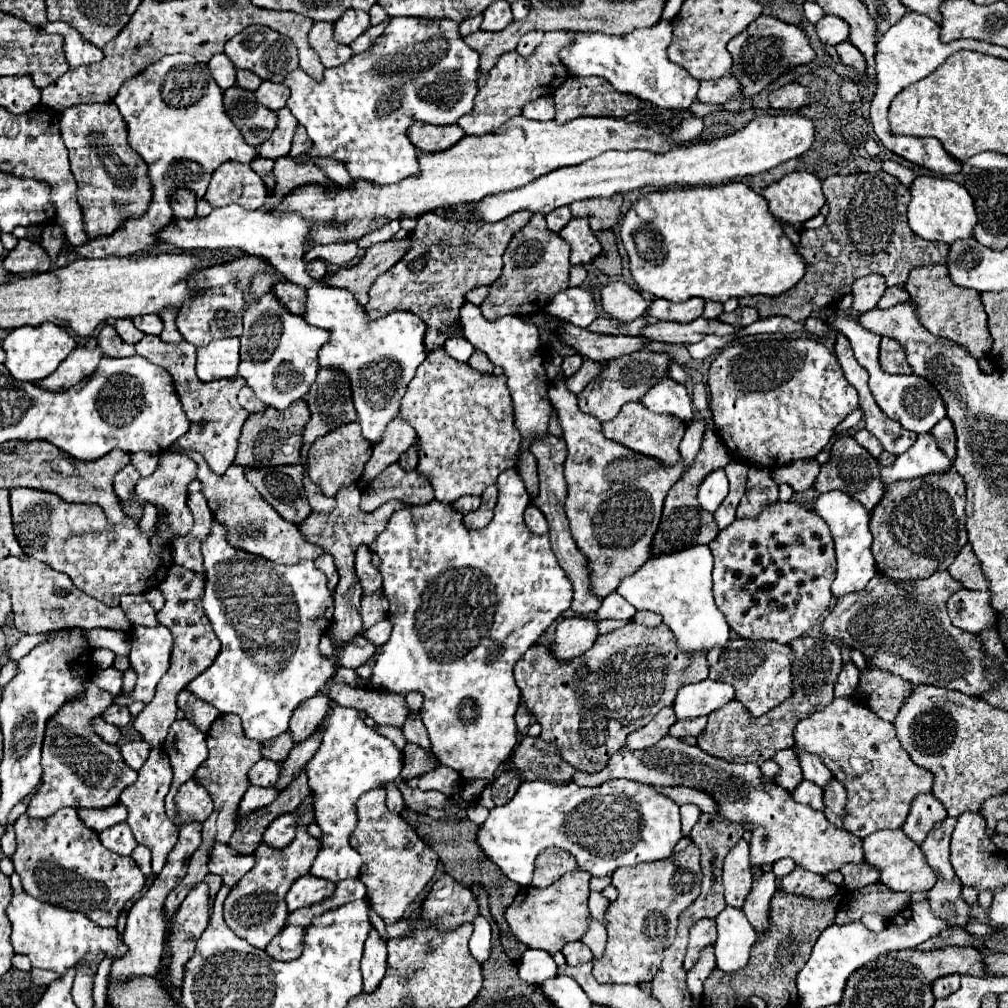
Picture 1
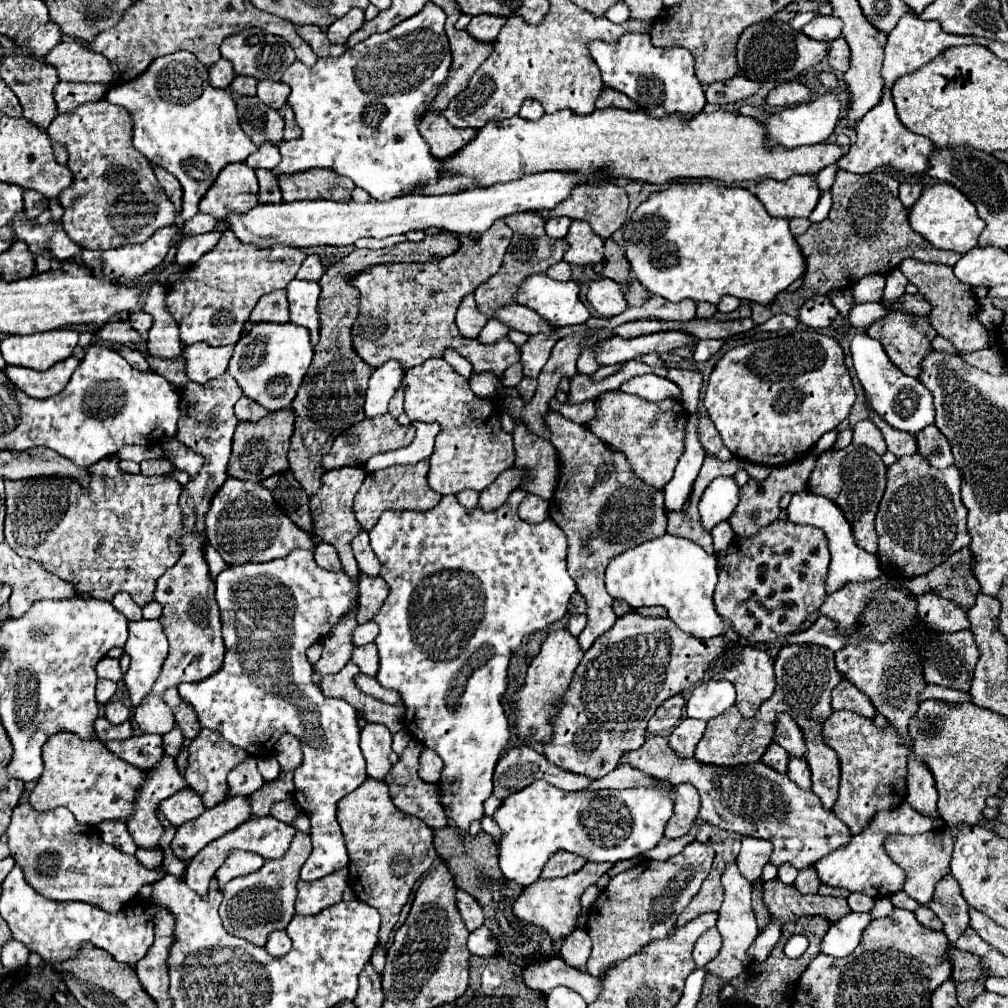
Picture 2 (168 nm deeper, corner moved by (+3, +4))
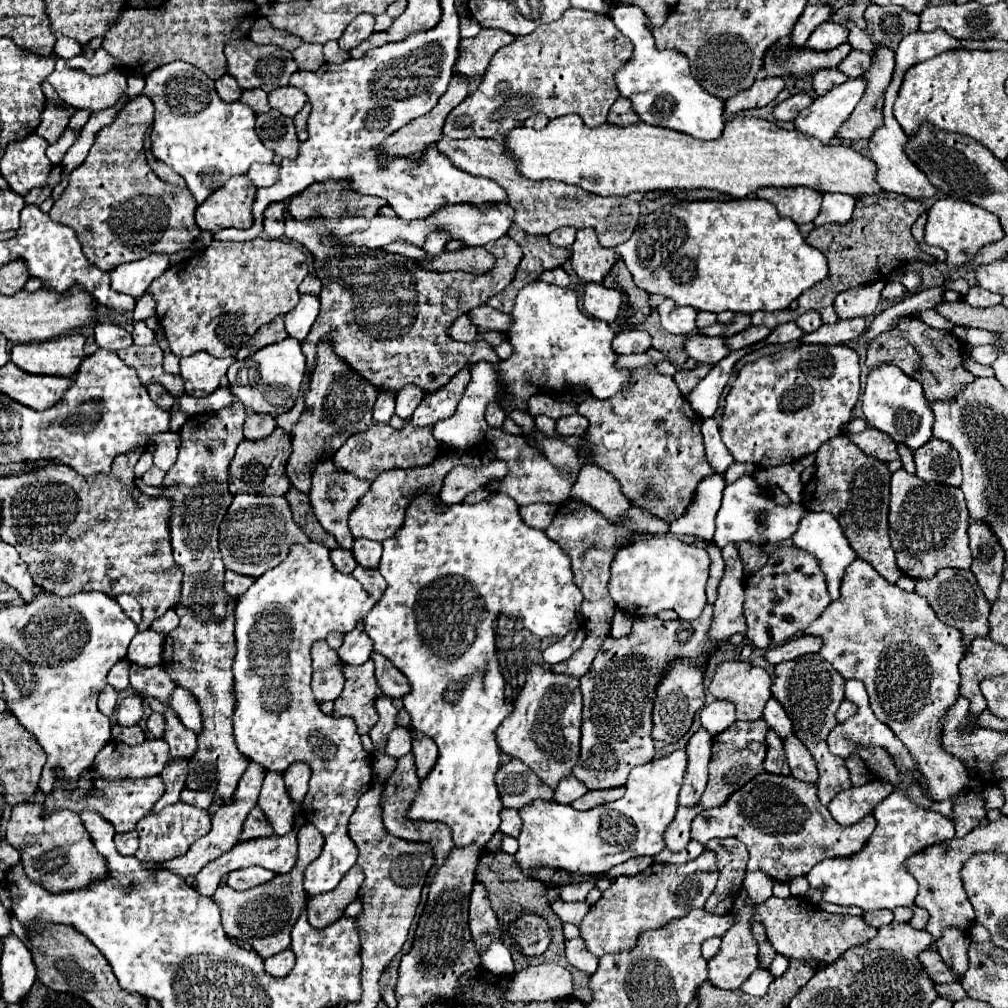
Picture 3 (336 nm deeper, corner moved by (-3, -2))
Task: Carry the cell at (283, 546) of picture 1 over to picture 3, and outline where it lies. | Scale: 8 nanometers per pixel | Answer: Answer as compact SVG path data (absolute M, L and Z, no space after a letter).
M236 494L224 520L220 522L220 556L224 566L236 574L260 576L278 566L292 544L308 544L310 538L292 520L288 502L282 496Z

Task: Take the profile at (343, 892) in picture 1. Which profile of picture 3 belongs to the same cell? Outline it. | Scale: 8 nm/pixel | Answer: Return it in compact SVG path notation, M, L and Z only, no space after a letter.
M286 948L284 952L278 952L276 956L270 956L264 960L266 972L272 976L286 976L294 966L294 952Z

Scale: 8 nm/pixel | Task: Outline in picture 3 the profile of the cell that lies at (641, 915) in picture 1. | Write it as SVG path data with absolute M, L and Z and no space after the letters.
M708 848L692 862L684 864L650 864L644 872L634 876L618 876L602 898L590 908L580 924L580 936L586 940L586 948L602 958L604 954L630 952L640 934L662 928L672 920L684 918L694 908L704 908L706 898L714 892L718 880L716 854Z

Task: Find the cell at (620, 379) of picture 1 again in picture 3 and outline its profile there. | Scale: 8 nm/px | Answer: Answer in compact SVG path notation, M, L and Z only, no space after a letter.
M572 414L572 416L562 416L556 420L556 430L562 436L584 436L588 428L588 420L580 414Z

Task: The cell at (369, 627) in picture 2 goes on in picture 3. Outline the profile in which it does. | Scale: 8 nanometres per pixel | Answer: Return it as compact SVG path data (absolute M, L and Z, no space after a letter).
M352 630L344 636L344 644L340 646L338 650L340 654L340 660L344 664L354 664L354 666L360 666L364 664L370 654L372 654L372 638L364 636L362 630Z

